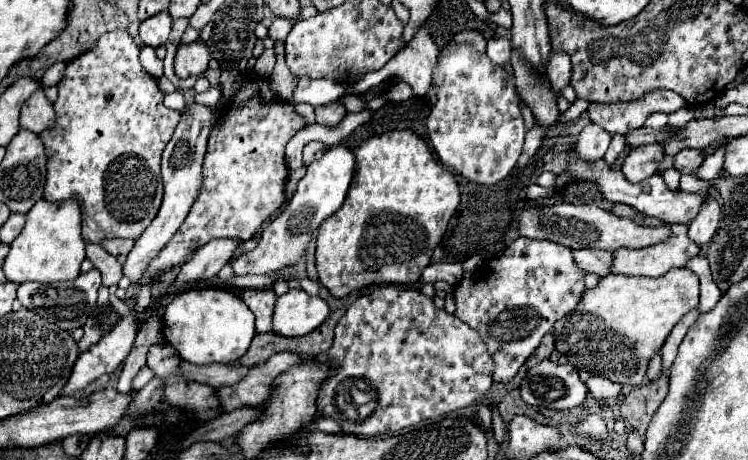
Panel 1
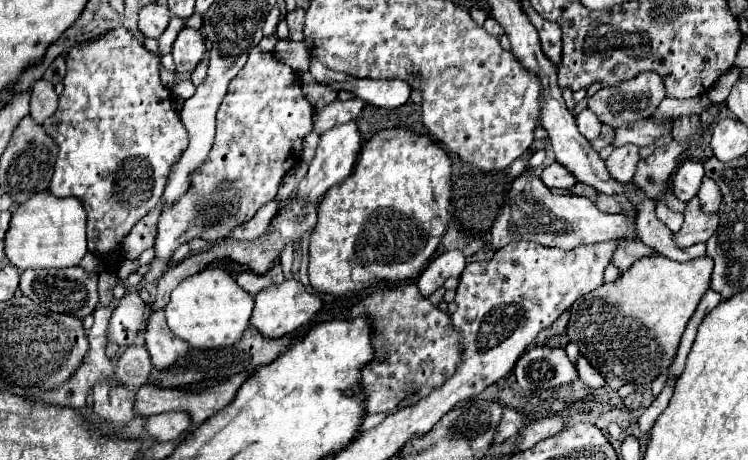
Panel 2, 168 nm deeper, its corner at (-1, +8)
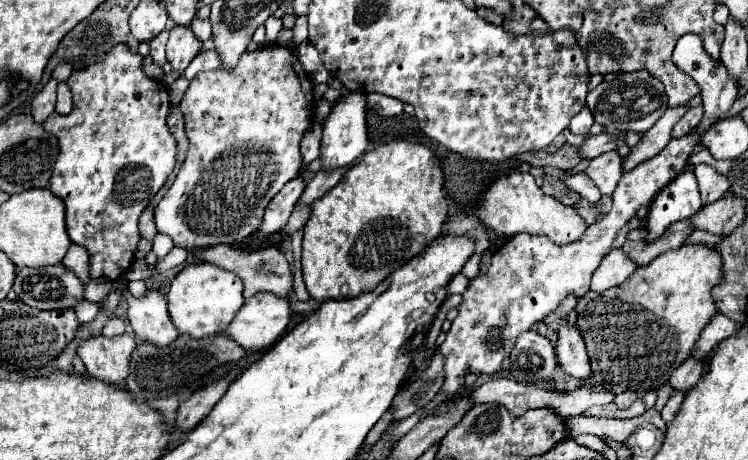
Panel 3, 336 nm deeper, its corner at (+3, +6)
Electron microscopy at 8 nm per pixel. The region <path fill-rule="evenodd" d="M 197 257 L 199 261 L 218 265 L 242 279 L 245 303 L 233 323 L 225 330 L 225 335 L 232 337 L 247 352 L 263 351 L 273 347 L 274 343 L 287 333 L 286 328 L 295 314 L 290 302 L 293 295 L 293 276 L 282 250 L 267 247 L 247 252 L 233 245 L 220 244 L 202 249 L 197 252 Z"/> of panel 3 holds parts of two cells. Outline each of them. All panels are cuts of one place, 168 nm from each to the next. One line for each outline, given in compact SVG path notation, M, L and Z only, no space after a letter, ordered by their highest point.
M220 244L219 246L202 249L197 252L197 257L199 261L218 265L218 267L223 268L227 272L233 272L233 274L242 279L245 299L254 296L258 292L270 292L280 297L293 295L291 269L282 250L279 248L267 247L263 250L247 252L243 249L237 249L233 245Z
M258 292L254 296L245 299L241 312L235 317L230 327L225 330L225 335L232 337L235 342L242 345L247 352L265 350L273 347L274 343L281 339L286 328L292 320L294 310L292 310L292 296L277 296L270 292Z

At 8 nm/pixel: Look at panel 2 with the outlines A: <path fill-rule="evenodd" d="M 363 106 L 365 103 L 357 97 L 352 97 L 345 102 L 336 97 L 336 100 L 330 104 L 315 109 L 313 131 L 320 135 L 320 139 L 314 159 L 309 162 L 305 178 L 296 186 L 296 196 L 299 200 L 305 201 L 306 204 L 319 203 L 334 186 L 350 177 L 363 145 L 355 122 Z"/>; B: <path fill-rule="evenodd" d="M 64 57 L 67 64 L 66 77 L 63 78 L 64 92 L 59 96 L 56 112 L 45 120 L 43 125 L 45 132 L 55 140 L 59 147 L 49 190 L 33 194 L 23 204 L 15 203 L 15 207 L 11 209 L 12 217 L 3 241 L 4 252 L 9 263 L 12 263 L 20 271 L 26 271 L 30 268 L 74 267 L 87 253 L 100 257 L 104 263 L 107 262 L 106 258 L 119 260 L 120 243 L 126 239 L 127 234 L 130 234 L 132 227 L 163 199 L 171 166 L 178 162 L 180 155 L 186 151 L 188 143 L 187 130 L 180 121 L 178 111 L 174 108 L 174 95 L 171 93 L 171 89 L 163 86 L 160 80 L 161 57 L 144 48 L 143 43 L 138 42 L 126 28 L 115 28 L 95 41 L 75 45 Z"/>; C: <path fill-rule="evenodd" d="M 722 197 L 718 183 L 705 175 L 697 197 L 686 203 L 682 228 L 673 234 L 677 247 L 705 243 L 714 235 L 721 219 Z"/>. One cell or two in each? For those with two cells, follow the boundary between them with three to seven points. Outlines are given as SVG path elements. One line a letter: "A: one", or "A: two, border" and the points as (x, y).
A: two, border (354, 120), (350, 119), (333, 125), (320, 135)
B: two, border (48, 191), (58, 197), (75, 197), (81, 203), (86, 215), (86, 249), (88, 252)
C: two, border (697, 196), (699, 204), (704, 211), (719, 212)

